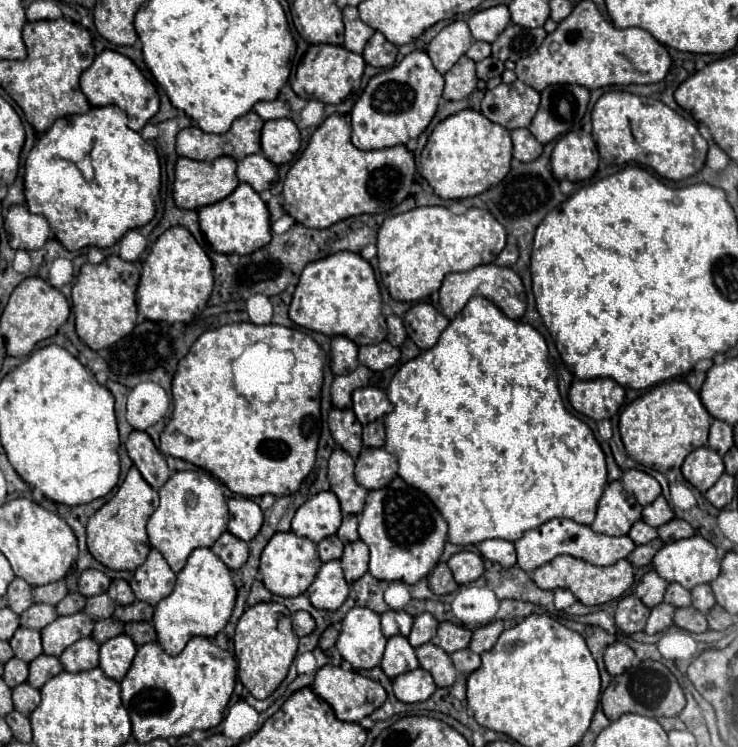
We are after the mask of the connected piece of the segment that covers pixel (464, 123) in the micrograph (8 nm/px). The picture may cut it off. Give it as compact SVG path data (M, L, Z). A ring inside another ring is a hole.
M463 109L433 129L421 153L419 171L441 199L475 197L505 179L513 158L512 150L511 135L505 127L489 121L479 111Z

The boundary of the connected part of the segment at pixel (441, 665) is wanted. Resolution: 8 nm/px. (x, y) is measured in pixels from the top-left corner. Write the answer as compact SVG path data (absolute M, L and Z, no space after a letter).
M425 643L425 645L417 647L415 653L417 653L417 659L419 659L421 667L433 675L437 687L453 685L453 681L457 677L457 671L451 663L451 657L441 647L437 647L433 643Z

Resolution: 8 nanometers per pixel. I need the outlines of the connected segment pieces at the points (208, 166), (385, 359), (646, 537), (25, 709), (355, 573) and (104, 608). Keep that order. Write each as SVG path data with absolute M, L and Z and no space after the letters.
M179 157L175 165L175 189L173 189L175 205L179 209L201 209L205 205L225 199L239 185L235 169L237 169L237 161L233 157L219 157L215 161L195 161L195 159Z
M381 341L375 345L359 347L359 363L367 365L371 371L383 371L393 367L399 361L399 349L389 341Z
M637 521L637 523L631 527L629 537L633 539L635 545L645 545L645 543L649 543L649 541L653 541L653 539L657 537L657 529L651 527L651 525L647 525L645 521Z
M21 683L13 689L13 703L15 703L15 709L23 715L31 715L35 711L35 707L39 705L41 697L39 697L39 691L35 687L31 687L29 683Z
M359 539L353 543L345 545L345 553L341 557L341 565L343 565L343 573L347 583L353 583L357 579L361 579L367 573L367 565L369 565L369 547Z
M107 593L89 597L89 599L87 599L87 605L85 605L85 609L83 609L83 613L87 613L93 621L107 619L107 617L113 615L113 611L115 611L115 601L113 601Z

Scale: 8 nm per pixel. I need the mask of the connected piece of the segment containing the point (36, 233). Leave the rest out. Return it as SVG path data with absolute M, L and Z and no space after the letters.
M15 205L5 217L5 231L9 235L9 245L17 251L41 249L49 237L49 223L41 215L33 215L25 205Z

